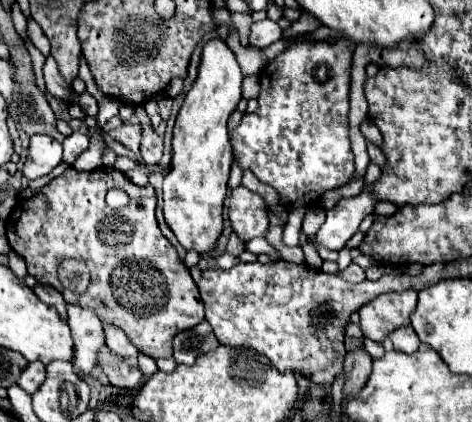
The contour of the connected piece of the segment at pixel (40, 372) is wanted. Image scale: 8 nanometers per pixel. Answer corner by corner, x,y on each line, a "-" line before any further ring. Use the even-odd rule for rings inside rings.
29,362
19,380
17,380
17,386
23,388
27,394
35,394
35,390
43,384
43,378
45,378
45,364
41,362

